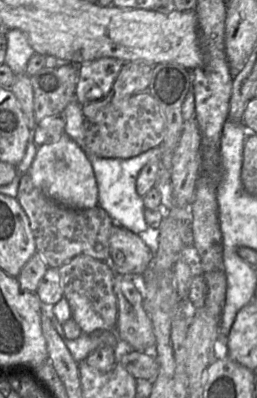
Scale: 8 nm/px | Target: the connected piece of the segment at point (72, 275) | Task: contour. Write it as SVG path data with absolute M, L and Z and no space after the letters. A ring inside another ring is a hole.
M77 255L58 268L63 298L69 304L71 316L82 332L115 330L118 317L117 298L114 292L115 271L109 262L88 255Z

